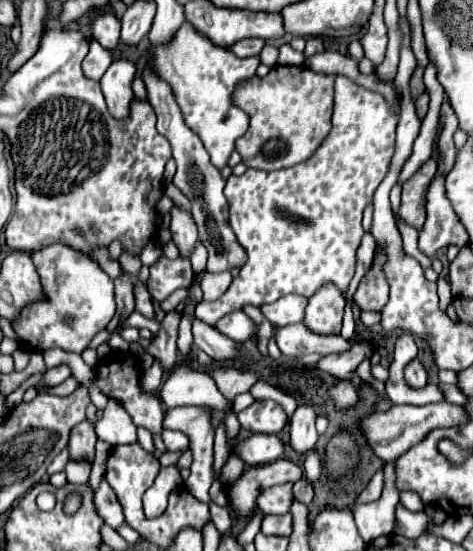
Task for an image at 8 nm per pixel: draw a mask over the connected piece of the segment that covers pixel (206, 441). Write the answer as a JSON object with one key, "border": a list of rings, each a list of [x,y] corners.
{"border":[[[175,407],[165,413],[163,429],[179,429],[189,437],[189,449],[192,452],[190,475],[185,480],[188,491],[203,503],[209,503],[209,487],[213,483],[213,425],[211,425],[211,409],[207,407]]]}

